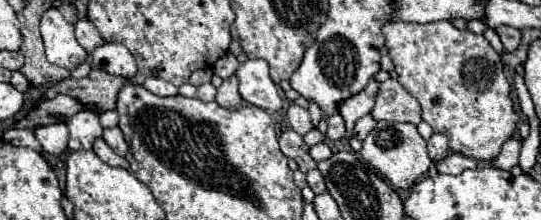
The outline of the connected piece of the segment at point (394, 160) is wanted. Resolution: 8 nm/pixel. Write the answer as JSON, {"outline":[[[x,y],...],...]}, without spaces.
{"outline":[[[378,121],[376,127],[366,135],[360,155],[378,169],[396,189],[410,189],[422,175],[428,173],[432,161],[426,153],[426,141],[418,135],[416,125]]]}

